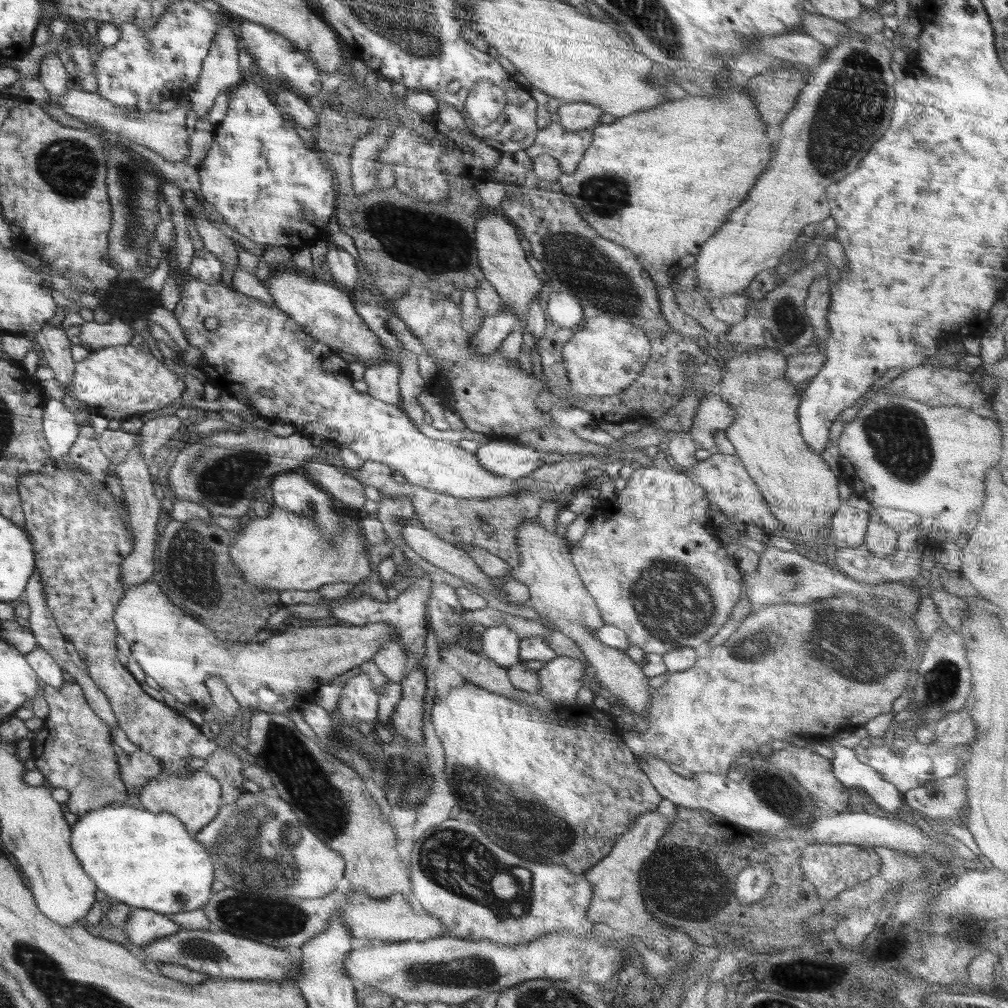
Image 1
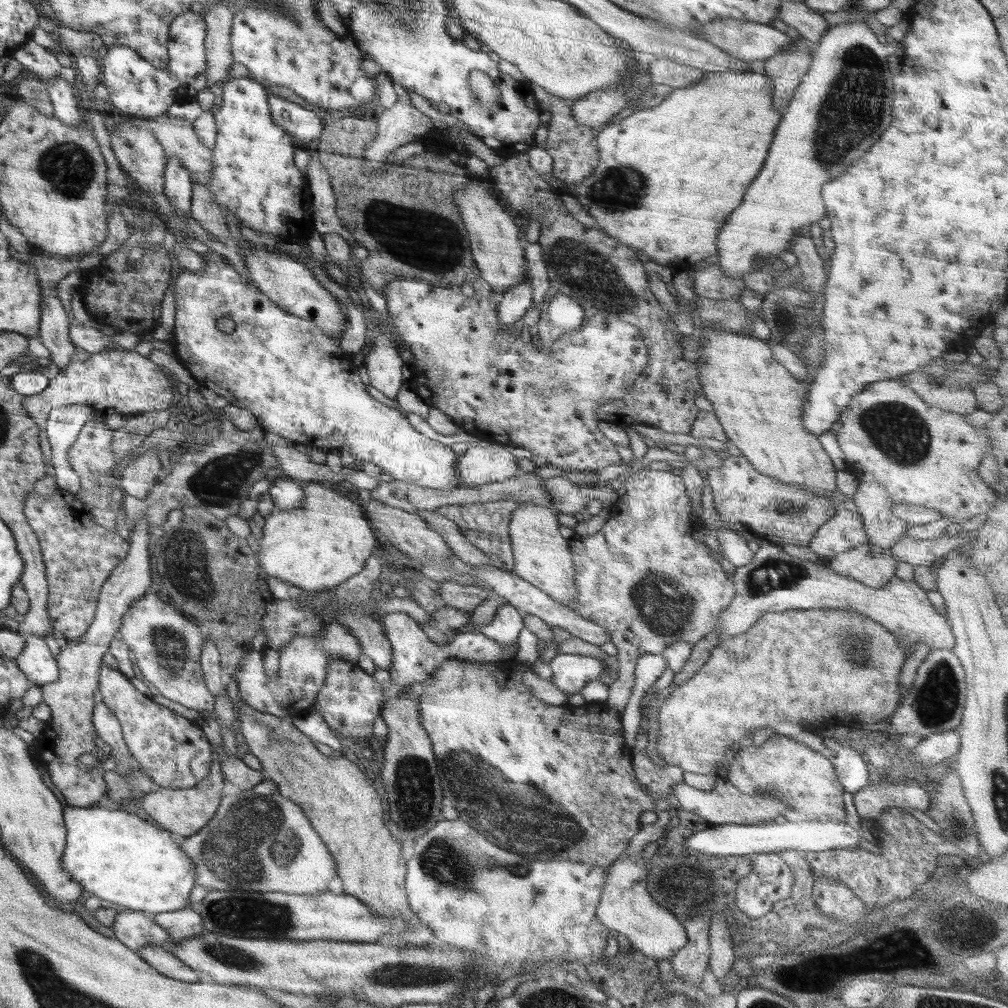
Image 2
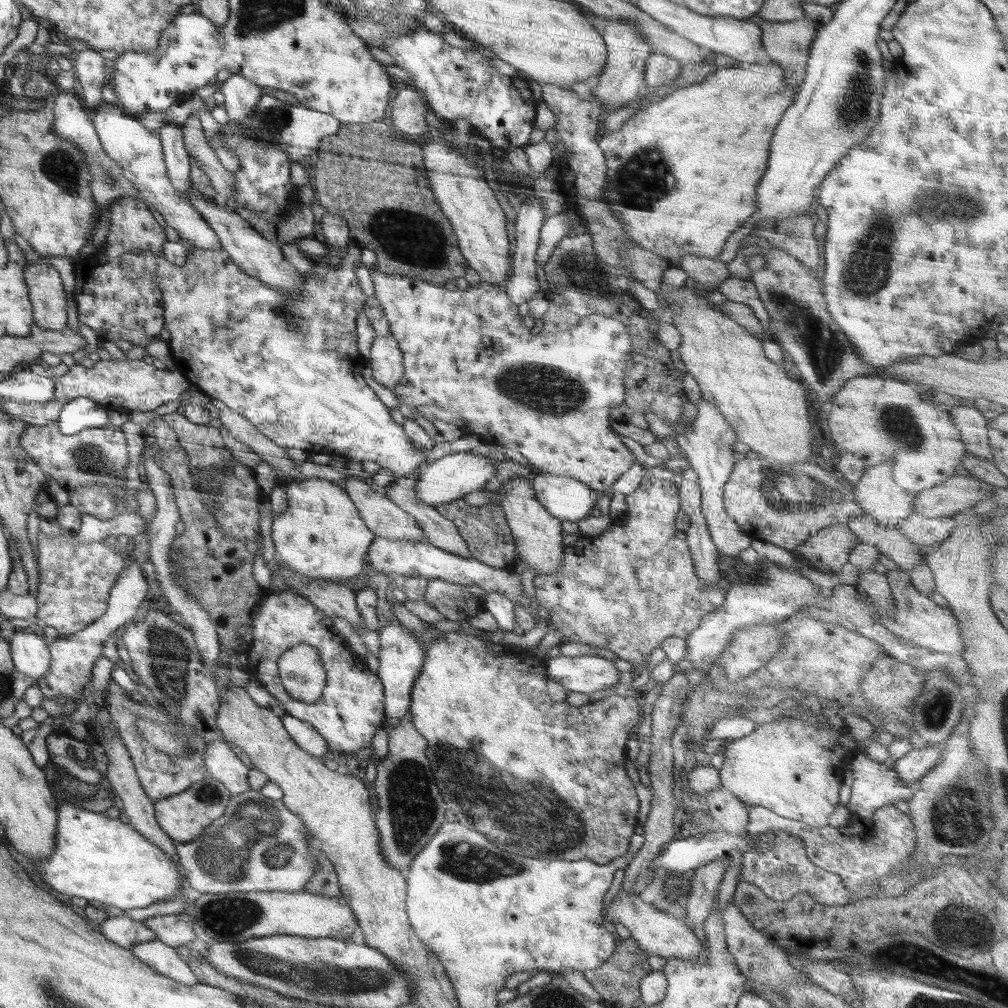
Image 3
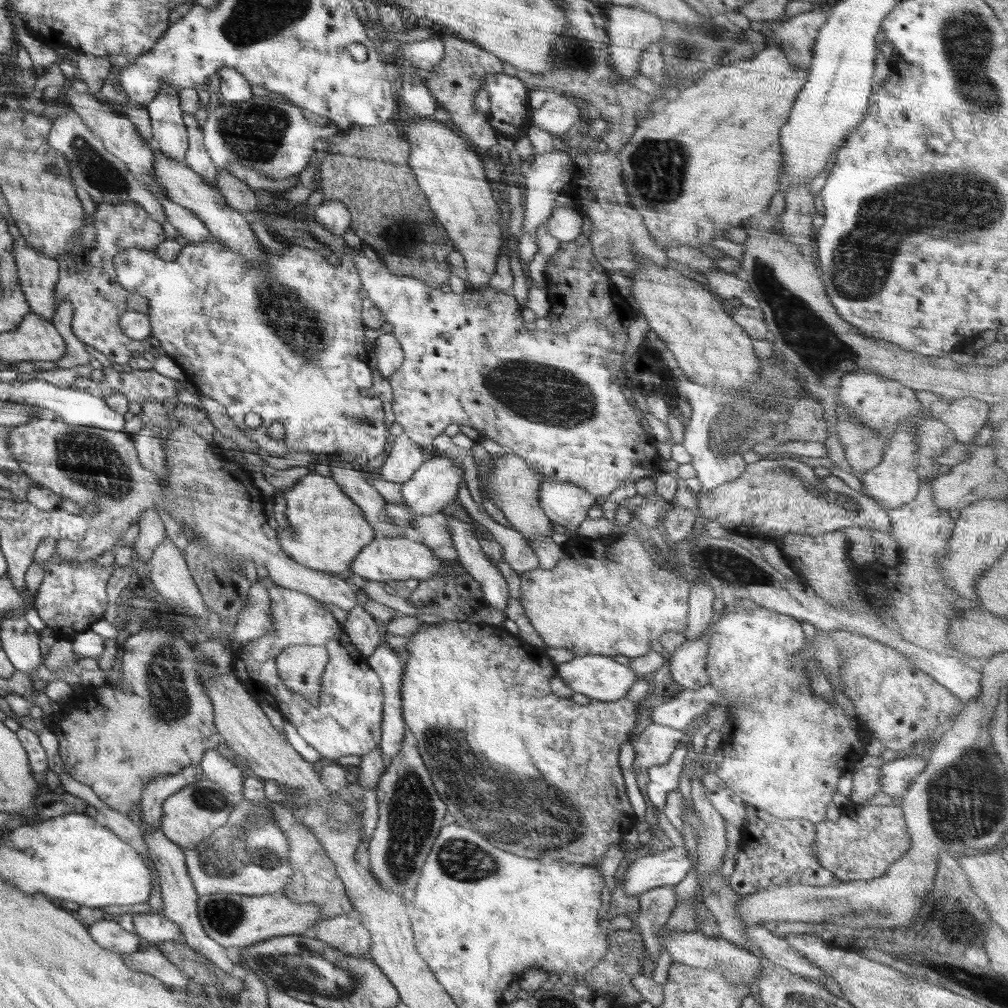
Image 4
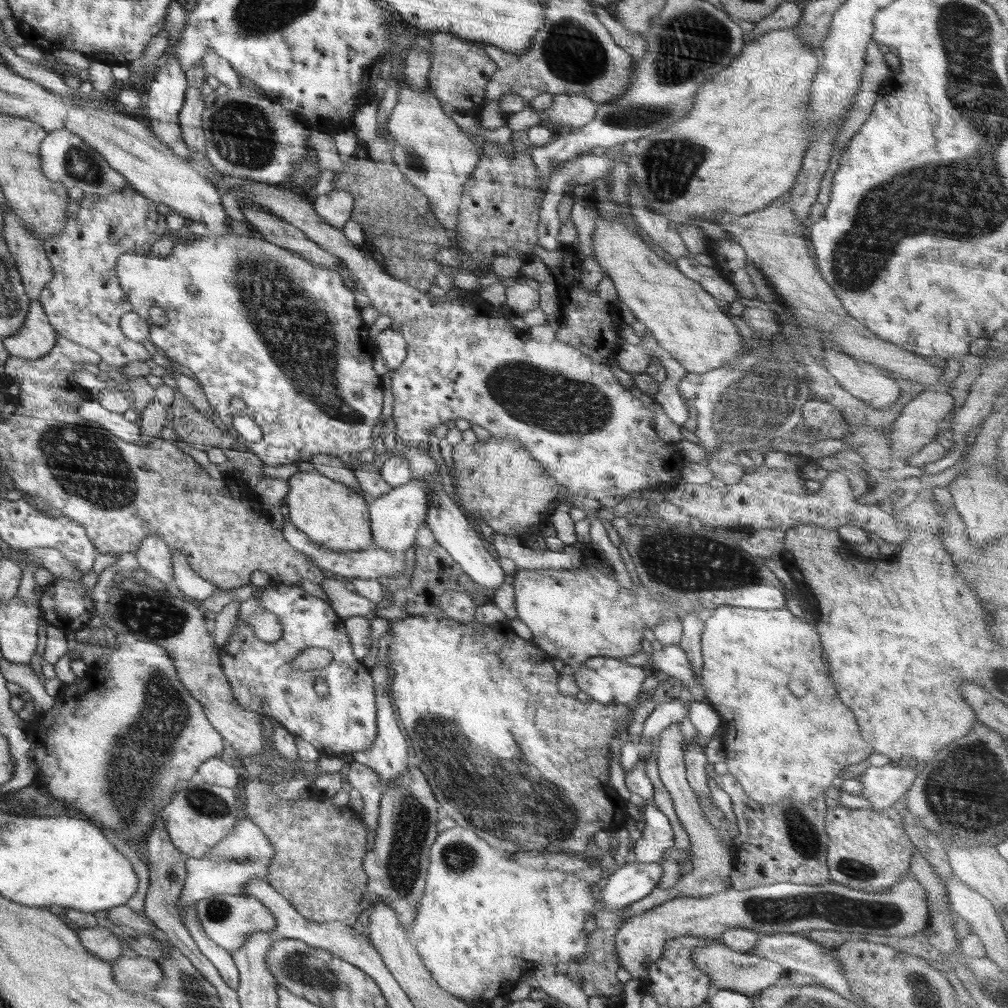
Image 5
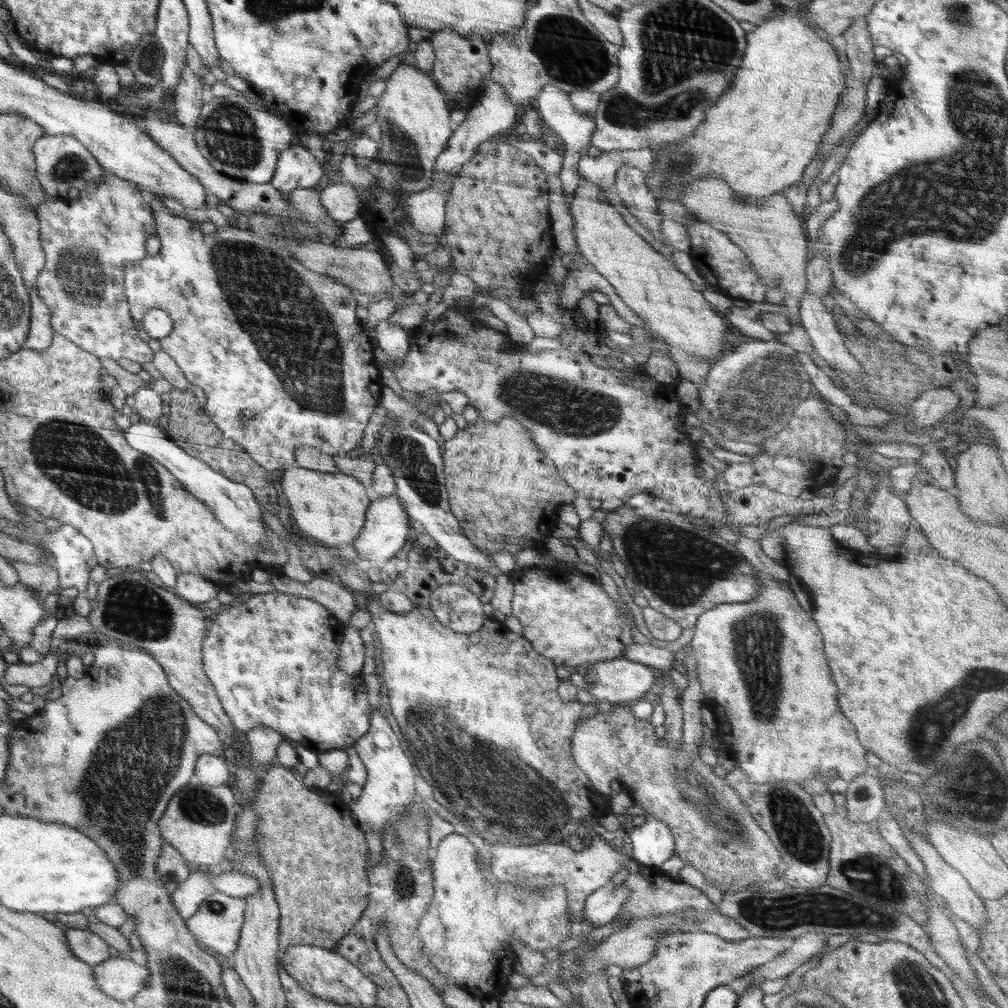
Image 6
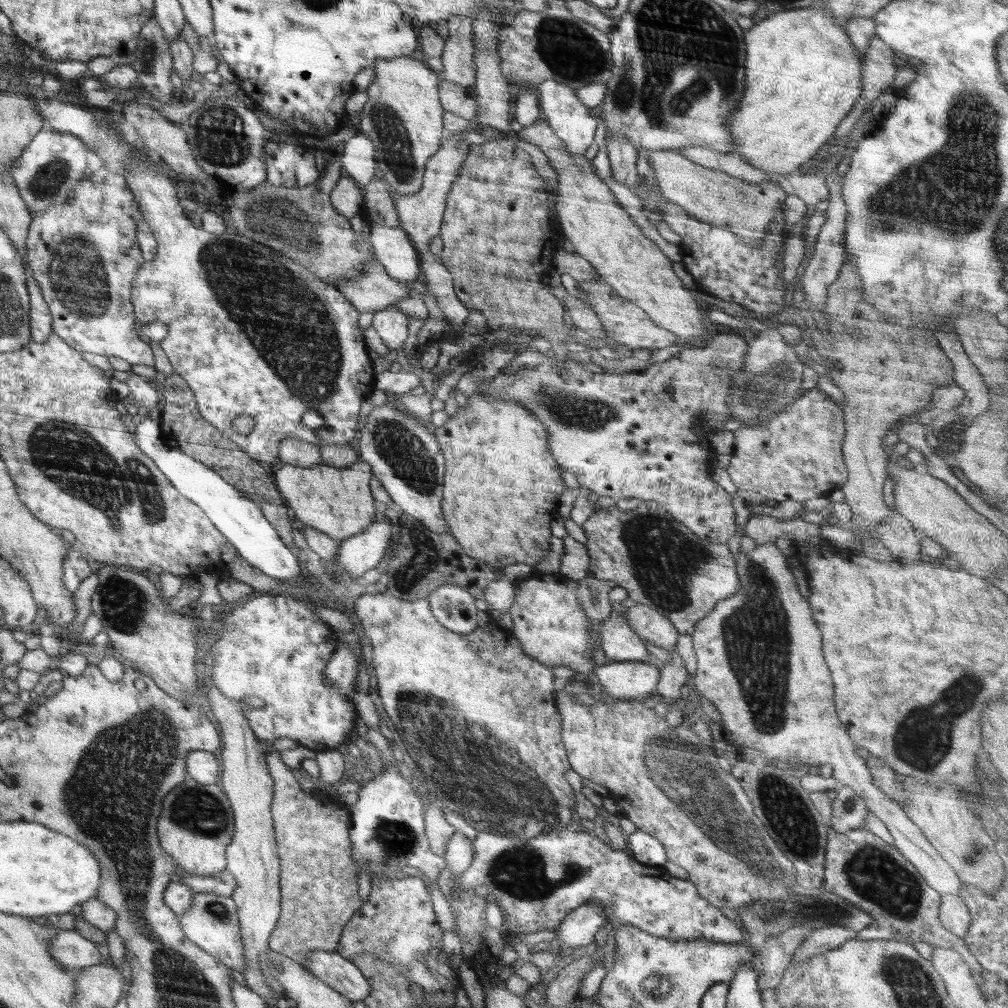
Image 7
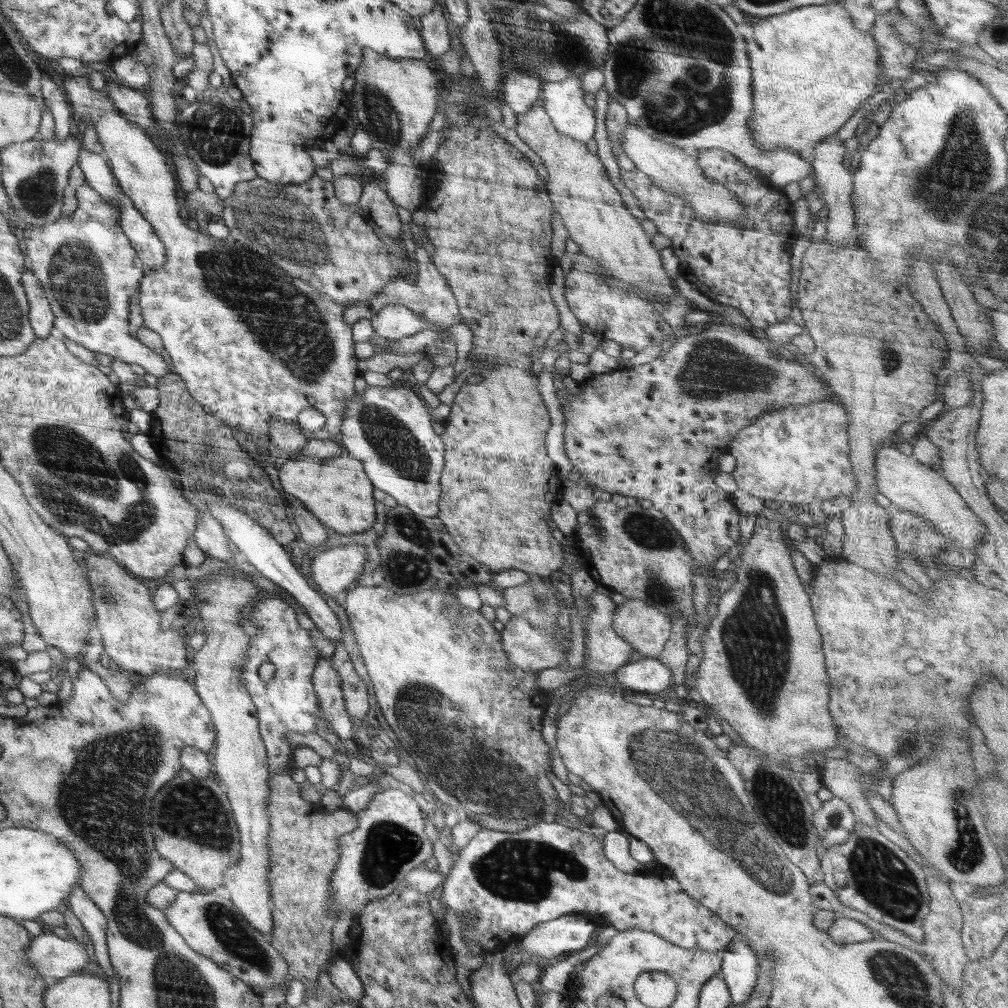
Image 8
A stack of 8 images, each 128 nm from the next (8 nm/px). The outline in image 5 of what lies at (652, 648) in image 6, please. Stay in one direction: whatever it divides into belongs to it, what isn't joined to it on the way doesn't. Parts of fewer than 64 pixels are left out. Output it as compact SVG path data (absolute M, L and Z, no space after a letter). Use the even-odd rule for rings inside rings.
M678 645L654 648L651 653L640 651L620 659L621 662L647 668L649 662L656 670L663 670L668 676L679 678L688 686L694 700L706 701L705 690L700 680L695 680L693 670L685 652Z

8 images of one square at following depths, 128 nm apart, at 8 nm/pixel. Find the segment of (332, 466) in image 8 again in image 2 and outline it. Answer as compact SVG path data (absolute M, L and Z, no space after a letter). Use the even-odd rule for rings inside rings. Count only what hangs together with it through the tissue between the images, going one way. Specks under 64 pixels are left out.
M302 482L302 506L272 511L258 542L252 541L259 565L268 576L303 591L330 591L358 574L378 545L377 534L366 520L364 509L353 498L334 492L330 486Z

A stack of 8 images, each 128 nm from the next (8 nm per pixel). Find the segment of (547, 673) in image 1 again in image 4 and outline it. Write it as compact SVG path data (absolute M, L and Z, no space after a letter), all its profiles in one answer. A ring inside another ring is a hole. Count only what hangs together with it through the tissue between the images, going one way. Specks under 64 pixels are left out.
M598 654L574 657L568 662L556 665L556 668L556 676L562 678L575 693L580 692L580 694L585 694L592 700L598 699L606 702L625 698L627 692L638 678L637 674L629 666L616 662L613 657Z

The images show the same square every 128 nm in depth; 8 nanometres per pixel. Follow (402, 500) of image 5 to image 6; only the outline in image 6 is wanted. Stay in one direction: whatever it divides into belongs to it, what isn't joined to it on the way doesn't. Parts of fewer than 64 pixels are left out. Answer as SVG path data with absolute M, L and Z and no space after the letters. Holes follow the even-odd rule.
M392 494L386 497L380 497L372 501L366 514L365 526L360 532L360 536L351 544L354 546L356 554L364 560L369 566L381 567L388 560L395 557L406 541L410 539L409 527L411 520L406 515L405 510L398 499L398 495Z

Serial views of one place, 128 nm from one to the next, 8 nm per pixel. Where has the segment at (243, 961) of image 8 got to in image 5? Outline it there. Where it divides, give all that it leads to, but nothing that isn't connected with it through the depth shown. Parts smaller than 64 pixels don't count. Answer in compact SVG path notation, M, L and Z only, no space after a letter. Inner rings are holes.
M220 893L195 903L197 915L206 937L228 952L244 946L248 934L270 932L276 926L275 916L257 898L244 894Z

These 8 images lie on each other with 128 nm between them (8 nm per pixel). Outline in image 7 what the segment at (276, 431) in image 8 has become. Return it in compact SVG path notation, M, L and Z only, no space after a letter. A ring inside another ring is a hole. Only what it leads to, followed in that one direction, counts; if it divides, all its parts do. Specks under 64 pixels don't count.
M288 437L278 443L278 459L285 465L310 468L322 464L320 447L305 440Z

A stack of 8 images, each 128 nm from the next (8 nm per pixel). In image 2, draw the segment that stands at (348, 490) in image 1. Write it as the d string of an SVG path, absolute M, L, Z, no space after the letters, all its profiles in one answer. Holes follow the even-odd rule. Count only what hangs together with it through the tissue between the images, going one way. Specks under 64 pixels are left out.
M271 446L276 461L283 470L282 476L298 482L317 482L332 487L341 485L342 476L335 474L326 465L318 465L312 462L311 456L299 452L295 446Z

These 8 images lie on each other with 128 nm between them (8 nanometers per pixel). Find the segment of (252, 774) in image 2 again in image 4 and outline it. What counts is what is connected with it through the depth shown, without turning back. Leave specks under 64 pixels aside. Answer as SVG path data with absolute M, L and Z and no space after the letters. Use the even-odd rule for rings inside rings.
M214 748L206 750L198 765L202 769L204 778L241 798L244 788L242 778L245 777L245 774L238 769L238 765L220 755Z

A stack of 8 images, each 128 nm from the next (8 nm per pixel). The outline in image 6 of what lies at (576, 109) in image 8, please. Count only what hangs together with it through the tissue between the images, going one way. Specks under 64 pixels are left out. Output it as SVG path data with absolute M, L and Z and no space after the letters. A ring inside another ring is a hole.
M546 84L537 94L532 105L542 120L542 123L560 136L564 143L563 165L561 171L557 174L560 177L563 193L565 194L566 202L573 199L574 191L577 189L581 176L579 175L579 160L591 146L591 136L594 130L594 120L591 117L580 114L572 102L570 102L569 93L560 90L557 86Z

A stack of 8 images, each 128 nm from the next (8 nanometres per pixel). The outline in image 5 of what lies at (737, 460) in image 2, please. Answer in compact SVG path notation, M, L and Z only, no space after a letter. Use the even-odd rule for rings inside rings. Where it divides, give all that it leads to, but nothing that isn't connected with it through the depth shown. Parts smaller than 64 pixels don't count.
M764 463L757 464L752 474L745 476L734 485L724 485L721 483L711 483L704 485L687 484L680 482L674 488L669 488L664 499L674 504L685 512L690 518L695 517L703 526L720 528L738 528L746 531L748 534L758 530L778 530L783 528L787 531L790 528L800 525L817 525L826 530L837 530L840 526L854 525L864 529L866 532L875 533L885 542L902 544L908 539L908 526L904 521L898 520L894 514L886 513L880 505L860 505L849 486L848 478L842 469L830 465L830 474L822 483L822 488L814 494L808 493L805 488L805 482L799 470L768 468Z

